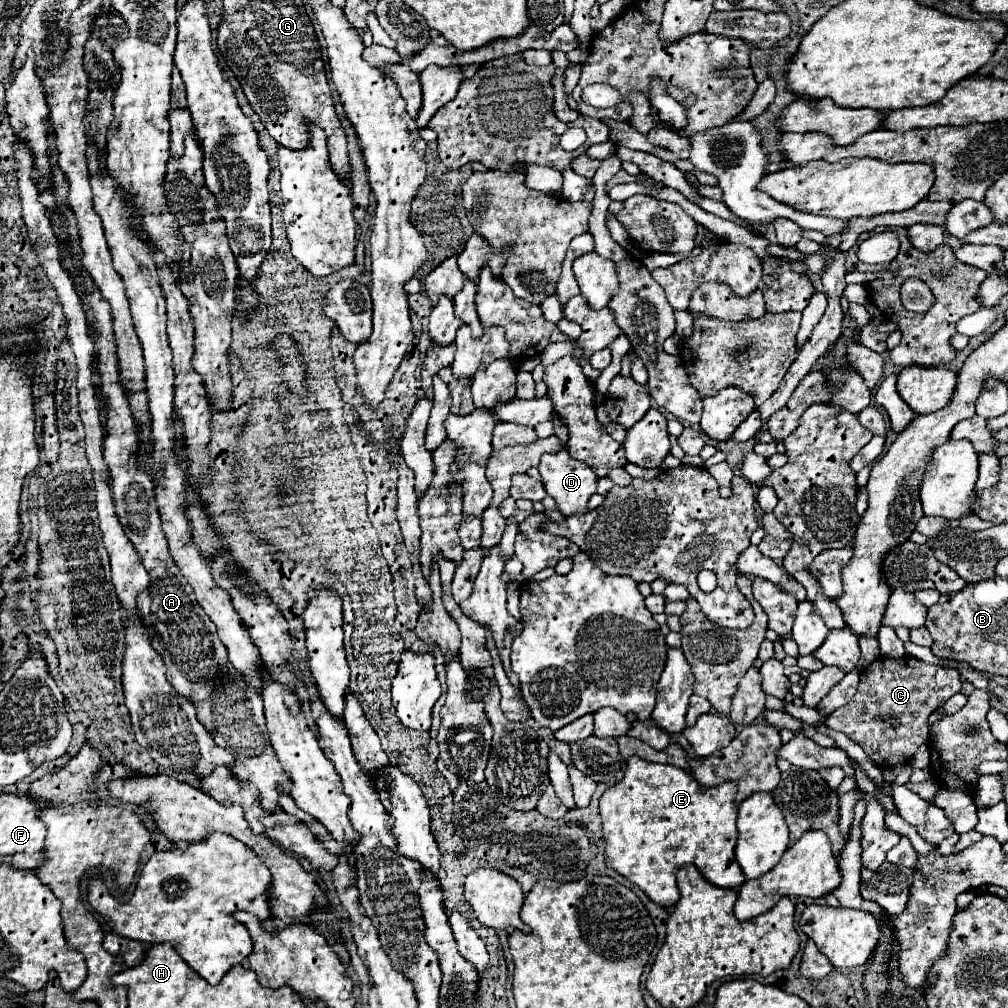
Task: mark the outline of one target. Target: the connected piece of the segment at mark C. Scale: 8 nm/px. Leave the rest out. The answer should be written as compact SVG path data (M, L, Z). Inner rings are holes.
M902 656L898 660L878 658L860 672L856 702L848 702L832 712L826 726L836 732L844 732L850 740L860 744L868 758L880 768L888 768L898 762L906 764L914 752L928 742L928 716L948 698L958 694L960 688L962 680L954 668L926 664L912 656ZM886 716L898 716L900 726L890 726L890 722L884 720Z

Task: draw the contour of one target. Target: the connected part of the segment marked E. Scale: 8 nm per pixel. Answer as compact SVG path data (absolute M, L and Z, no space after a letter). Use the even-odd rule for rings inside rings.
M638 756L628 760L628 770L624 778L608 788L600 798L600 816L604 826L604 860L606 866L634 882L654 904L668 908L674 906L680 898L676 886L676 870L694 864L700 874L720 888L734 890L744 884L744 872L740 870L734 858L734 846L738 840L736 830L736 782L726 782L718 788L704 788L698 784L686 770L672 764L652 764Z

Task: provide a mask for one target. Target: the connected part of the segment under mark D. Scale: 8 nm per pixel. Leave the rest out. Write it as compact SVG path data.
M558 416L553 418L554 431L557 437L560 437L563 443L562 450L556 454L544 454L540 460L540 476L542 476L542 484L544 490L556 500L556 508L564 514L564 516L572 516L572 514L584 514L588 512L588 500L592 494L596 494L596 484L598 484L598 476L590 470L590 466L586 466L584 462L578 462L574 458L570 458L568 450L566 450L566 442L568 440L568 429L565 423Z

